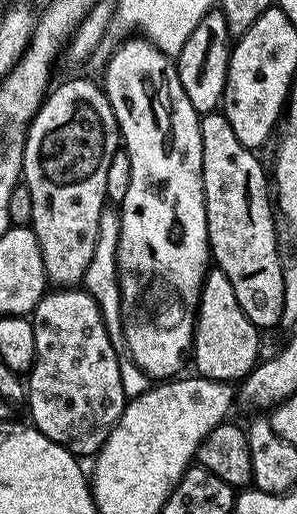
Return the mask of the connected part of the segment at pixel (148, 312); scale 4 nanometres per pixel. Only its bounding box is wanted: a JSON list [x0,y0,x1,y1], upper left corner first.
[103,35,211,379]

